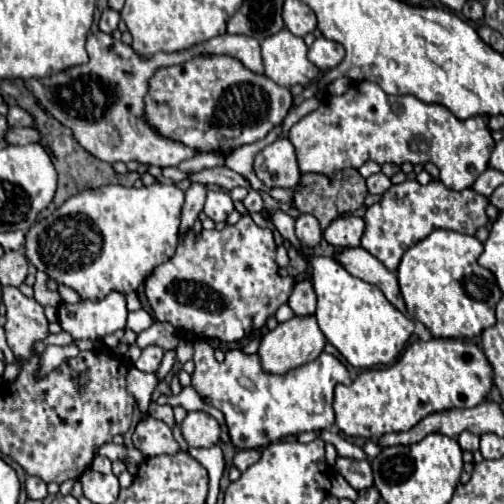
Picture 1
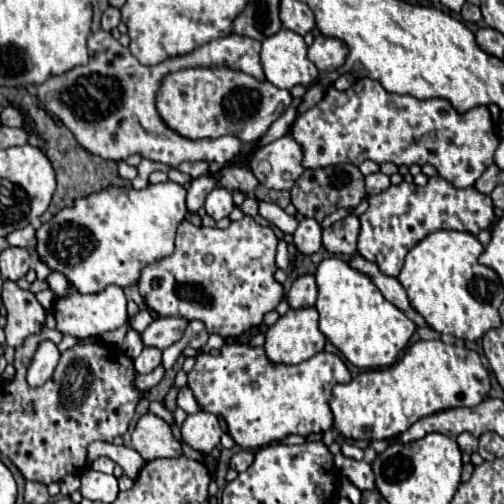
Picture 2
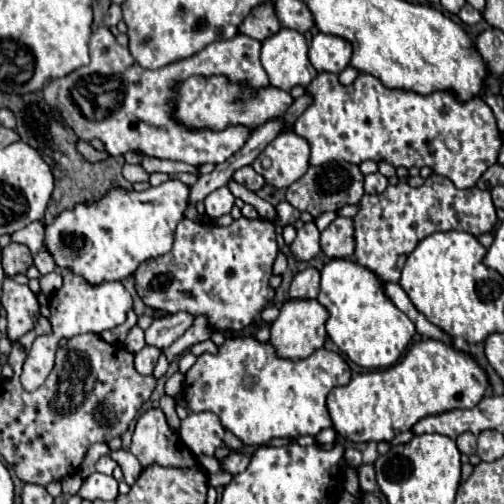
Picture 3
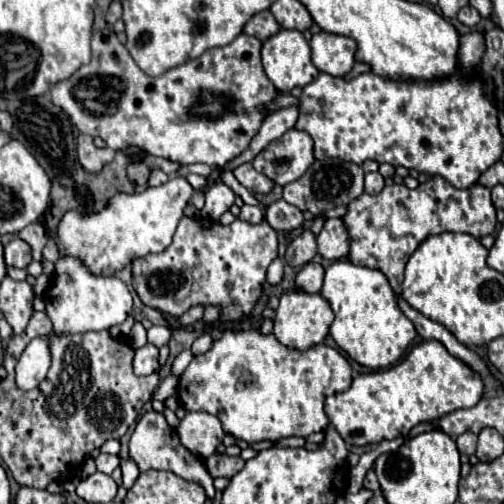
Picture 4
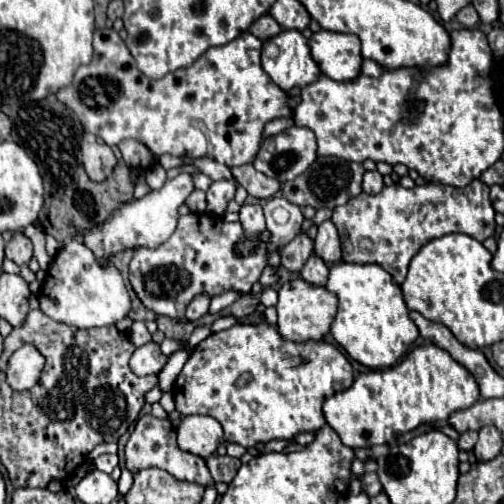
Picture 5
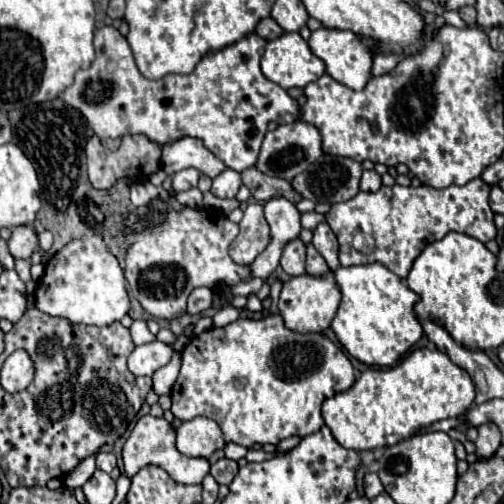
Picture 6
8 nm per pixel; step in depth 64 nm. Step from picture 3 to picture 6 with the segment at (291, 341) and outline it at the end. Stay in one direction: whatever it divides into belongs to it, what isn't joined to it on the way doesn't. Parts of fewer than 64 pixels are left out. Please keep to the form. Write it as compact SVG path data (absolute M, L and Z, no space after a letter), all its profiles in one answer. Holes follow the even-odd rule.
M332 272L326 278L312 278L308 274L302 274L284 282L278 300L278 310L288 330L300 334L312 334L312 332L324 332L330 326L338 304L340 304L340 290L336 288Z

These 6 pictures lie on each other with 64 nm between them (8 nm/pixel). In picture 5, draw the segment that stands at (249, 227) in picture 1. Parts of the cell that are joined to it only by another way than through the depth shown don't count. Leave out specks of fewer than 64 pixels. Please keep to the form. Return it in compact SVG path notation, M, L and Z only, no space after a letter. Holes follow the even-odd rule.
M210 214L180 216L174 234L160 248L138 248L134 252L130 262L130 284L146 308L168 318L184 318L186 306L200 294L208 294L210 298L228 290L242 296L250 294L268 264L270 232L264 230L258 236L254 252L248 256L242 256L236 250L242 240L246 240L246 232L240 222L224 224L220 216Z

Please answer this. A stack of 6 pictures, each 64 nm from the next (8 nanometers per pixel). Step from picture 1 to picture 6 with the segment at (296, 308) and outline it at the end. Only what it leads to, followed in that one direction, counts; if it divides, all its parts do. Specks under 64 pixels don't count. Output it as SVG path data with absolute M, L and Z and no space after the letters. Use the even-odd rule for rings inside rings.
M308 244L308 258L306 258L306 274L310 274L310 276L316 276L316 278L320 278L320 276L328 276L328 272L330 272L330 268L328 268L328 264L324 262L324 258L316 252L316 248L312 246L312 244Z

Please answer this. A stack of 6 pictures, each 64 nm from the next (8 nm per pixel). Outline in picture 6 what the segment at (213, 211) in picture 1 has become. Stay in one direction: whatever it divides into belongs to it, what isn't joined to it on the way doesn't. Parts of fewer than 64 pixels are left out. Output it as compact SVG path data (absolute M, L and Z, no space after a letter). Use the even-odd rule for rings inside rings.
M224 170L220 176L214 178L210 192L218 198L234 198L240 186L242 186L240 174L234 170Z

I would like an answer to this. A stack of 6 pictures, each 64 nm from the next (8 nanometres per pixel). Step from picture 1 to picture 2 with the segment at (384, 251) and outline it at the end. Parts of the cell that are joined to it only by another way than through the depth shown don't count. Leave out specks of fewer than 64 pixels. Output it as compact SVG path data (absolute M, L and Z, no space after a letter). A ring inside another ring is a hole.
M440 176L430 178L424 188L410 182L390 186L386 192L370 196L368 202L368 210L360 216L362 226L358 252L364 258L376 262L380 270L388 276L398 276L408 250L412 250L430 232L460 230L468 234L478 234L480 230L490 228L494 222L494 206L490 196L476 192L476 188L458 190Z

